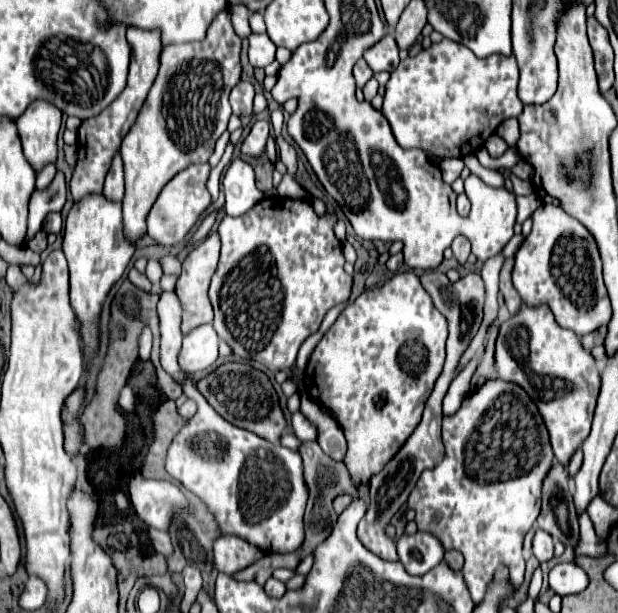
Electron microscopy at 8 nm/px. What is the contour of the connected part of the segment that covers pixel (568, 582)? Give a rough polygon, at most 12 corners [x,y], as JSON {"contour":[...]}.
{"contour":[[574,563],[554,565],[550,589],[562,597],[588,587],[588,575]]}

